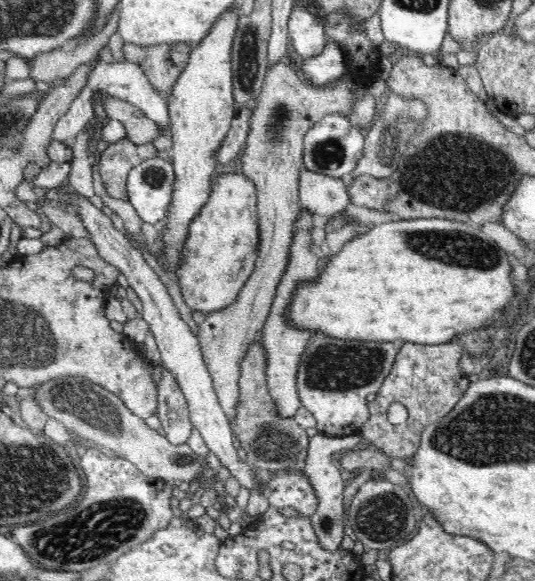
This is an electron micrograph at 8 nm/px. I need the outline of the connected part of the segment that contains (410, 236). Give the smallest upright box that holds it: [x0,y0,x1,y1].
[286,219,514,345]

